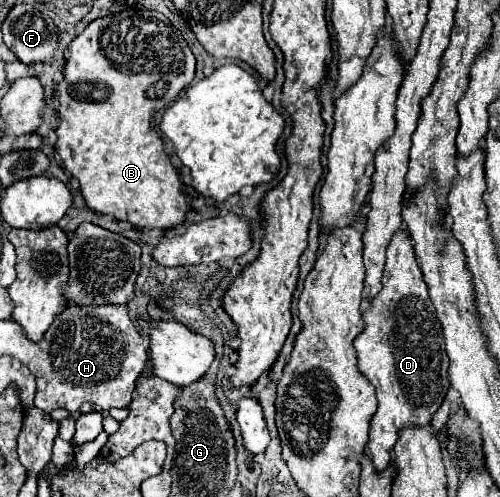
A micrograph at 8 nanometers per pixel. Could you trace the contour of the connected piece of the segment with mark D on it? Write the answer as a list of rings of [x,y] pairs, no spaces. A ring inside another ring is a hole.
[[[400,229],[392,237],[386,249],[382,291],[364,305],[362,315],[366,327],[354,341],[358,371],[374,385],[378,399],[366,451],[376,471],[382,473],[392,463],[392,447],[400,437],[400,429],[428,425],[450,387],[442,325],[428,297],[408,231]]]

